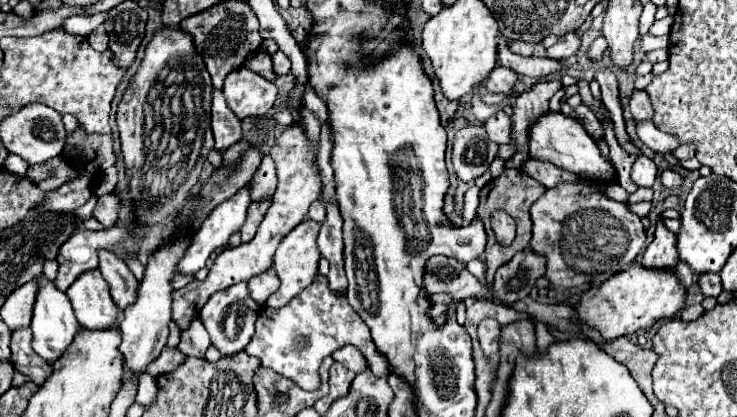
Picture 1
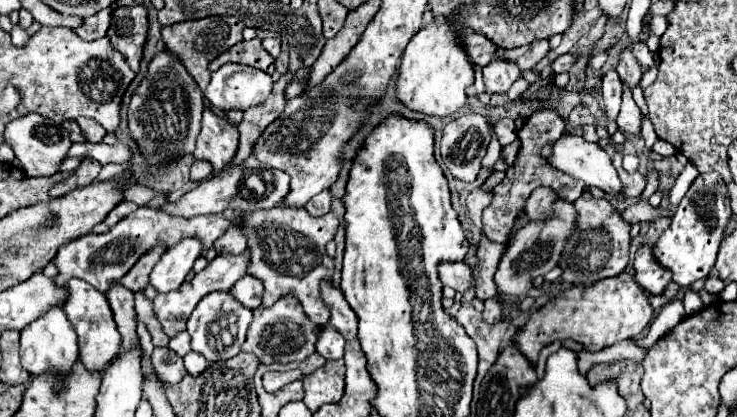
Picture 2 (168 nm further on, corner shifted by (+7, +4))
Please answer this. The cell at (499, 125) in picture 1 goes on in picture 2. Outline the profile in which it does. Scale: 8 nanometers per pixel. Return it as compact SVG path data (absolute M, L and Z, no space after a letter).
M500 118L494 122L494 134L502 146L508 146L516 140L516 126L512 118Z

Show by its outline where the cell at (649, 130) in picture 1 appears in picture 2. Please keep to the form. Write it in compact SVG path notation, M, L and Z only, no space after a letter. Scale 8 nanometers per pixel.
M624 88L624 108L618 114L618 126L626 134L640 134L640 108L636 106L632 92Z

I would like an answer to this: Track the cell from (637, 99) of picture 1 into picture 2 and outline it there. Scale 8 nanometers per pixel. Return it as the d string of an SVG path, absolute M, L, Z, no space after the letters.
M624 48L622 54L620 54L620 62L618 62L618 74L620 74L620 80L624 86L628 86L630 90L634 90L638 84L640 84L640 78L642 78L642 68L640 64L636 62L634 54L632 54L632 48Z

